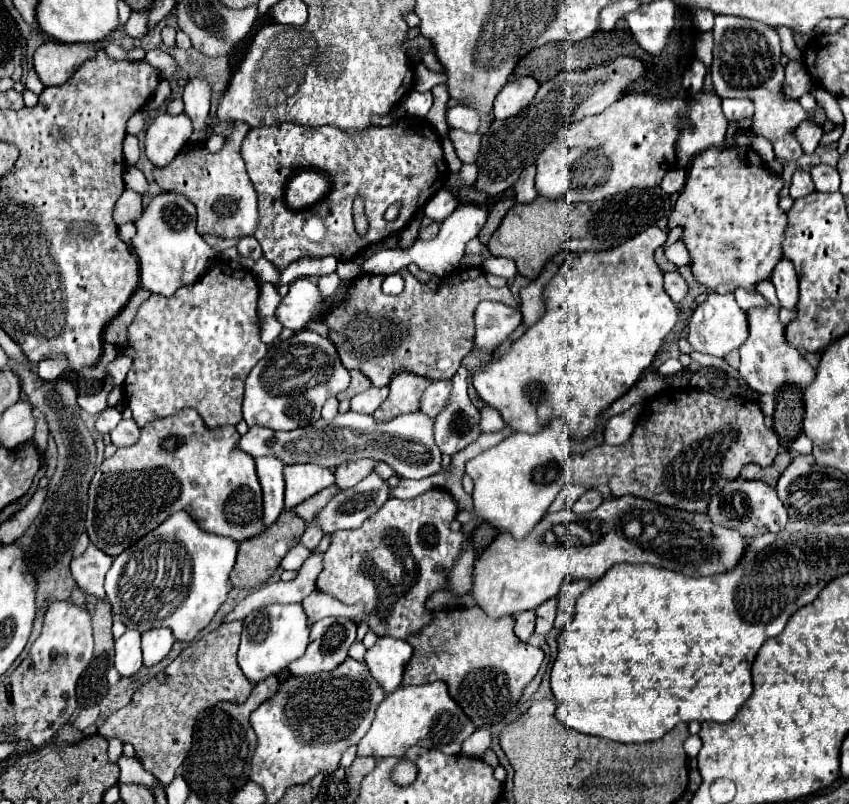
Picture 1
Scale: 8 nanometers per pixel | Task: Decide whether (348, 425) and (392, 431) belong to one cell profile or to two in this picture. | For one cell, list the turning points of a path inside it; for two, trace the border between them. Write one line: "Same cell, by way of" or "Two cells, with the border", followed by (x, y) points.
Same cell, by way of (369, 425)

